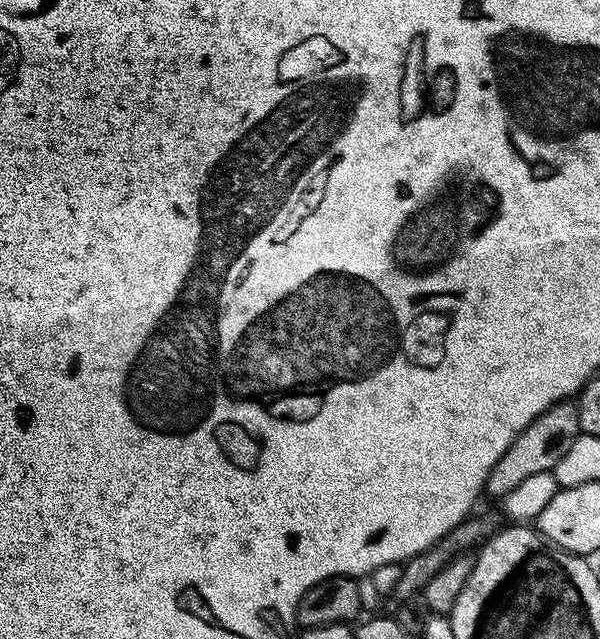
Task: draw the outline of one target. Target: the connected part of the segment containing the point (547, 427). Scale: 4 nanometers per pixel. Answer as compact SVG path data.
M571 401L557 402L544 414L540 414L529 426L520 431L520 435L506 448L506 452L494 464L494 468L484 481L484 490L492 493L496 500L503 500L513 492L518 484L537 476L538 473L555 471L561 454L566 452L568 445L581 433L578 410Z

